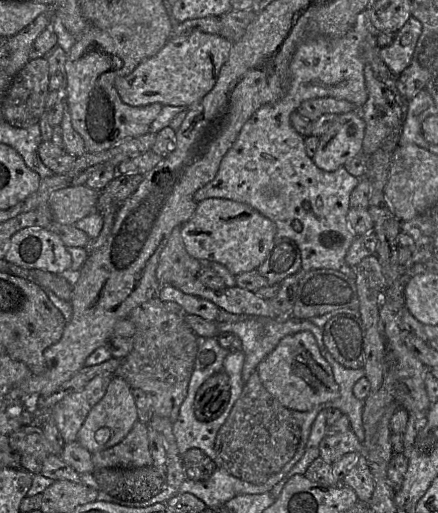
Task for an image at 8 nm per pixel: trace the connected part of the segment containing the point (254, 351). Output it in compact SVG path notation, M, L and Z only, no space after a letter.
M292 316L287 319L275 319L275 318L258 318L248 317L239 322L217 322L217 330L219 333L229 332L237 335L242 343L242 352L245 356L244 365L242 369L242 381L247 382L250 375L256 371L259 363L270 354L274 348L278 345L280 340L291 334L296 334L301 331L309 331L316 339L317 345L323 357L327 360L325 354L325 343L323 340L322 329L310 322L307 319L295 319Z

